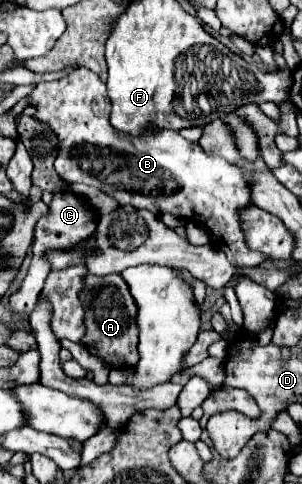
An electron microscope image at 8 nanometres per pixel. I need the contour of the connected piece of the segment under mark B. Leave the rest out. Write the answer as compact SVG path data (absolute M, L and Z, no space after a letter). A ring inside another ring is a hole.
M77 68L61 82L43 82L29 94L37 106L35 118L47 122L59 136L57 174L69 182L83 182L113 196L119 206L131 204L157 216L169 212L183 220L201 224L213 236L213 244L223 250L231 264L261 266L269 262L265 254L249 250L241 230L241 210L249 208L251 188L243 170L221 156L209 156L197 142L185 140L175 130L149 130L135 138L109 124L111 102L105 84L97 74Z

